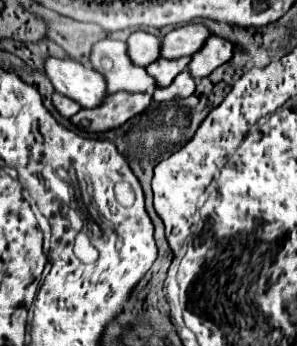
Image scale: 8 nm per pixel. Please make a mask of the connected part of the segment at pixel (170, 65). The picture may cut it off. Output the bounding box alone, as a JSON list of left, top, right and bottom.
[146,57,190,87]

